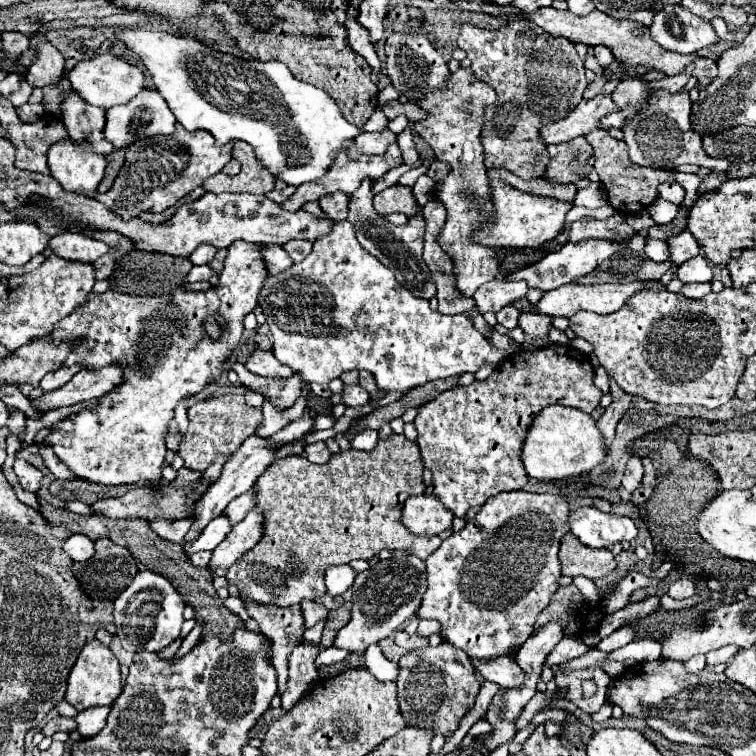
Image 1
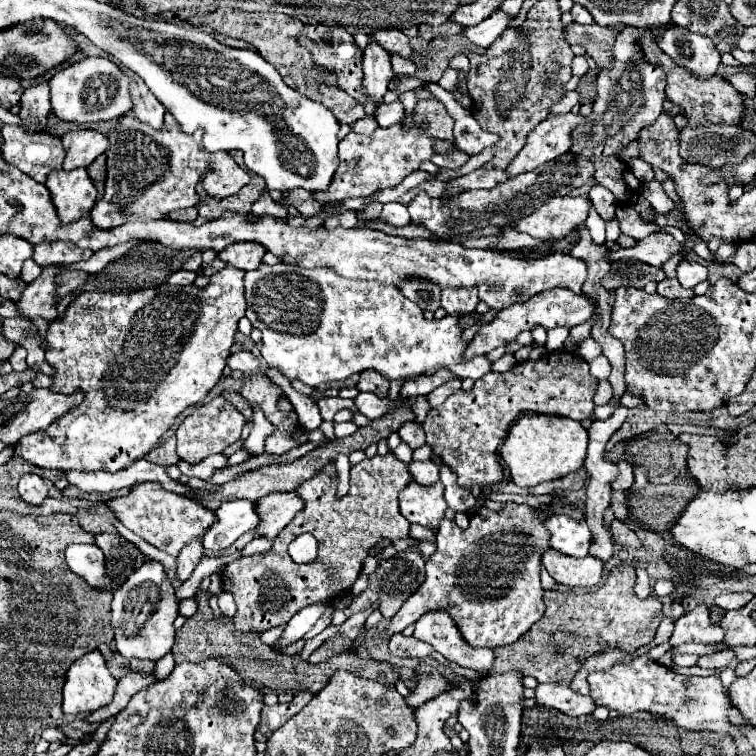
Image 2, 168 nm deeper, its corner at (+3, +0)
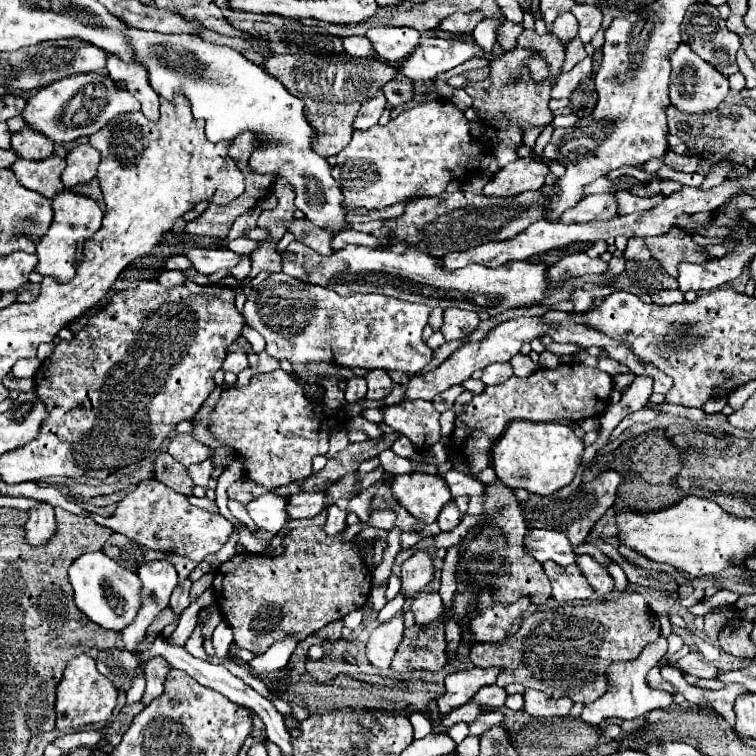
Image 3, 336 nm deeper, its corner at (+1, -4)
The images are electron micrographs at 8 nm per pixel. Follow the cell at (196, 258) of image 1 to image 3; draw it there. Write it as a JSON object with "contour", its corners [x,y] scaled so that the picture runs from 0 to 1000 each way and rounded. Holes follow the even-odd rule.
{"contour":[[[229,337],[218,345],[218,356],[231,356],[231,358],[245,358],[253,353],[253,345],[245,337]]]}

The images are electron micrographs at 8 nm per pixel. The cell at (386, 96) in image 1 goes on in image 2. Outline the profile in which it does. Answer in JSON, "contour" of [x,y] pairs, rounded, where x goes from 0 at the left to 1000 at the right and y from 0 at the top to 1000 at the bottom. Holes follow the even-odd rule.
{"contour":[[[567,110],[565,118],[589,139],[589,144],[602,157],[602,194],[618,205],[631,205],[642,194],[655,192],[660,187],[657,179],[639,173],[634,163],[623,155],[623,149],[589,118],[583,118],[578,110]]]}

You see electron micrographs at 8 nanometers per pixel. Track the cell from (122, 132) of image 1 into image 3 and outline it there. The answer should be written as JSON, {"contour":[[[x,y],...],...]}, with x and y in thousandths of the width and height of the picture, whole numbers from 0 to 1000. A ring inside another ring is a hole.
{"contour":[[[147,73],[142,78],[142,97],[152,107],[163,107],[165,118],[187,136],[187,147],[197,160],[210,157],[210,126],[197,112],[194,94],[184,83],[165,83],[157,75]]]}

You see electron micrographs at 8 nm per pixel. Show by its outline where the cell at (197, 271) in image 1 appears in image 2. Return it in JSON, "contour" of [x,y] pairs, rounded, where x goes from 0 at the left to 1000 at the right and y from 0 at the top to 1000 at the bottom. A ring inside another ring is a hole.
{"contour":[[[237,356],[237,358],[231,358],[231,361],[221,369],[221,374],[224,374],[224,377],[255,377],[258,366],[261,366],[261,361],[258,361],[258,358]]]}

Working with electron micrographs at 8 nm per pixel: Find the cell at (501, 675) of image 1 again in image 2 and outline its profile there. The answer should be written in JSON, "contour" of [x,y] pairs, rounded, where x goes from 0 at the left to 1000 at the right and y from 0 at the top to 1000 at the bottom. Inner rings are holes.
{"contour":[[[567,808],[549,824],[552,845],[573,853],[578,864],[583,864],[591,874],[599,874],[610,882],[628,888],[647,888],[652,880],[652,858],[644,856],[623,856],[610,843],[604,827],[597,813],[589,808]]]}

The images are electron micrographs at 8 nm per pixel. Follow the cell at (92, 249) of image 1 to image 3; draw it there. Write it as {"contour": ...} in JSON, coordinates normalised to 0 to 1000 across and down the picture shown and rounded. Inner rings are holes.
{"contour":[[[83,250],[83,255],[70,261],[70,282],[73,282],[70,295],[49,324],[52,348],[49,348],[46,358],[54,364],[73,366],[75,372],[83,374],[83,372],[94,372],[99,366],[104,345],[110,343],[112,319],[120,316],[123,308],[132,303],[136,279],[120,261],[97,255],[94,250]]]}

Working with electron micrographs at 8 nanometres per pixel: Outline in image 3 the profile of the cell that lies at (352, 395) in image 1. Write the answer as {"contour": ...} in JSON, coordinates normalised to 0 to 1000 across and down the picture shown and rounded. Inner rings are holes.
{"contour":[[[533,530],[525,536],[507,536],[501,544],[507,546],[509,562],[541,578],[554,597],[573,591],[583,581],[581,544],[573,538],[570,530]]]}

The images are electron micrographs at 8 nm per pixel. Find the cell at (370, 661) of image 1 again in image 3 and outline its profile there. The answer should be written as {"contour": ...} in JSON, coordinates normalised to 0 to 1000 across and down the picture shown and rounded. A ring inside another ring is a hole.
{"contour":[[[557,940],[544,943],[541,951],[544,951],[544,959],[549,964],[549,978],[557,978],[557,975],[562,975],[562,972],[570,970],[570,956],[567,956],[567,951]]]}

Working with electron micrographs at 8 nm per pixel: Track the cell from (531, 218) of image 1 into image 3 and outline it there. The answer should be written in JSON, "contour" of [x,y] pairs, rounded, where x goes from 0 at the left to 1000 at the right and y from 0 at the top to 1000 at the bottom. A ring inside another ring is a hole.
{"contour":[[[776,258],[771,261],[761,274],[750,276],[745,287],[739,287],[742,295],[776,295],[787,290],[811,290],[816,287],[816,266],[811,258]]]}

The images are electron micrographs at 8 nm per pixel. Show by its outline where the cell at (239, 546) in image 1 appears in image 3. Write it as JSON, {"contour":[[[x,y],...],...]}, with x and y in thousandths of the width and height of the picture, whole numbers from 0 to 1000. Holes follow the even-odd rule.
{"contour":[[[393,652],[382,657],[380,687],[409,687],[433,673],[438,665],[427,652]]]}

